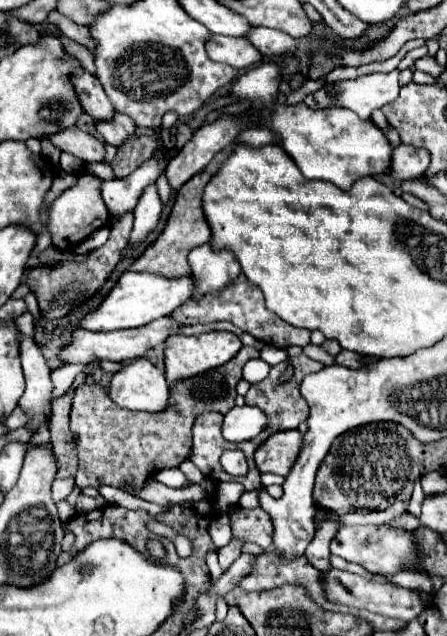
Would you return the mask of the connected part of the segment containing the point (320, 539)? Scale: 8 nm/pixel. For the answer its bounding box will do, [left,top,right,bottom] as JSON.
[305,522,335,570]

